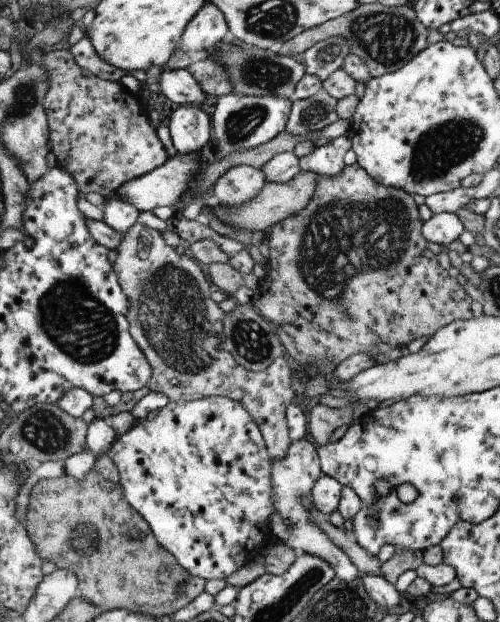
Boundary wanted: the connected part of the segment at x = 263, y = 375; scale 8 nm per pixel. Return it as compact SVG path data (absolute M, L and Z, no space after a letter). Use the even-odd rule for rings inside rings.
M138 222L125 233L116 250L117 259L113 266L130 302L130 331L153 365L153 379L148 385L150 391L163 393L172 402L191 402L222 395L239 401L261 426L272 459L285 458L293 442L287 412L297 399L297 391L292 389L292 373L286 358L278 358L266 371L255 372L239 364L235 355L222 347L228 314L210 297L210 292L215 290L212 281L204 275L198 260L178 253L161 231Z

